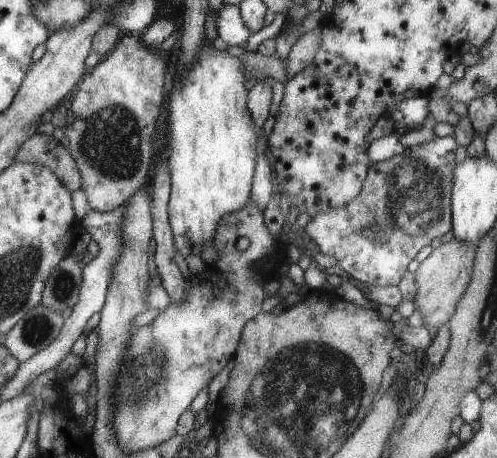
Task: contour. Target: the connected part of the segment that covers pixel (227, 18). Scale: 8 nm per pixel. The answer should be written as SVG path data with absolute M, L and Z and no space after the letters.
M236 4L222 6L219 16L216 16L216 28L220 43L227 47L244 44L252 36L252 30L244 24L239 5Z

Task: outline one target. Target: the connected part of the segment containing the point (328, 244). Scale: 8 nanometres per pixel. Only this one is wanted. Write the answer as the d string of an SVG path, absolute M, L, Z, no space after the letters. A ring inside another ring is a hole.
M452 136L435 138L416 146L405 155L404 163L390 171L390 176L382 172L382 162L370 166L368 176L364 180L362 192L344 208L336 208L330 212L316 214L306 224L306 238L318 251L336 258L340 268L344 270L353 282L361 282L373 286L397 286L408 264L416 258L424 246L433 245L434 239L442 238L452 228L451 196L454 182L454 168L456 163L455 151L458 142ZM376 220L372 224L382 226L382 234L376 238L360 236L360 224Z

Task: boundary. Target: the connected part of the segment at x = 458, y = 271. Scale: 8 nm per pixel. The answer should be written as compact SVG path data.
M456 238L433 249L431 254L420 263L415 271L416 296L414 296L414 306L423 316L425 326L436 326L437 328L446 325L455 314L467 286L471 284L471 276L474 273L475 256L477 246L472 244L462 244Z

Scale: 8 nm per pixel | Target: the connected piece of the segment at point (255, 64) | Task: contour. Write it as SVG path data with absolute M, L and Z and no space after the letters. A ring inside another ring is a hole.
M257 51L242 54L239 59L240 62L243 62L244 74L248 74L248 78L251 81L271 77L285 84L289 79L288 72L286 72L286 58L278 54L267 57Z

